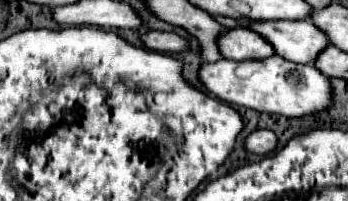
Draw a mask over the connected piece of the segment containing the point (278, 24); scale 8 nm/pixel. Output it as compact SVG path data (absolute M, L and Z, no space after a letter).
M213 16L225 28L249 28L261 34L275 50L277 56L299 62L299 64L313 64L315 54L327 46L327 38L323 32L311 24L311 20L249 20L249 18L227 18L227 16Z

